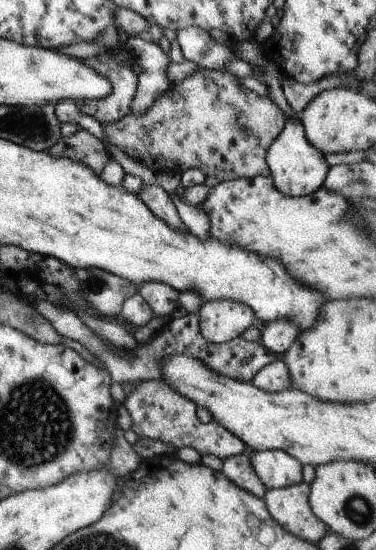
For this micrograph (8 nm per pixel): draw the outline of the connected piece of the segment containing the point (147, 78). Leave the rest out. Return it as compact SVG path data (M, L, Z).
M128 37L124 49L129 51L133 62L143 71L137 77L137 86L129 107L132 114L141 116L170 85L165 78L165 69L170 61L160 51L158 44L137 37Z

